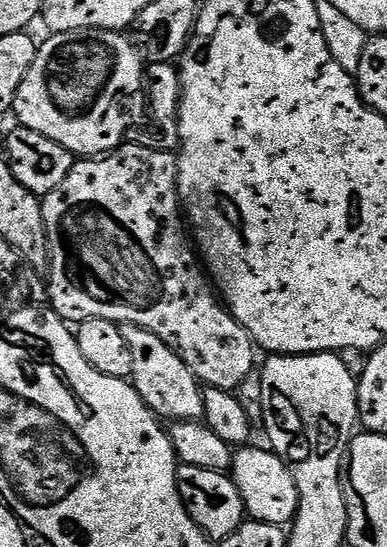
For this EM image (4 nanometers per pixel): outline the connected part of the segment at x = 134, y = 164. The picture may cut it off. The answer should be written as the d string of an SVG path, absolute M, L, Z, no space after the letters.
M127 141L106 155L79 158L68 173L68 177L64 177L64 181L60 181L60 185L56 185L56 189L52 189L52 193L45 195L41 204L46 240L50 250L48 303L63 321L74 325L84 319L107 319L119 325L131 323L137 327L148 329L152 333L156 333L156 337L160 337L160 341L164 341L164 345L173 349L180 357L180 361L184 361L184 365L188 365L188 369L197 377L198 382L206 387L215 387L234 393L248 373L256 370L256 363L254 363L256 344L254 340L220 302L219 296L192 246L192 239L188 234L187 224L184 222L184 211L178 198L178 156L175 152L148 149L140 141L134 141L134 143Z

